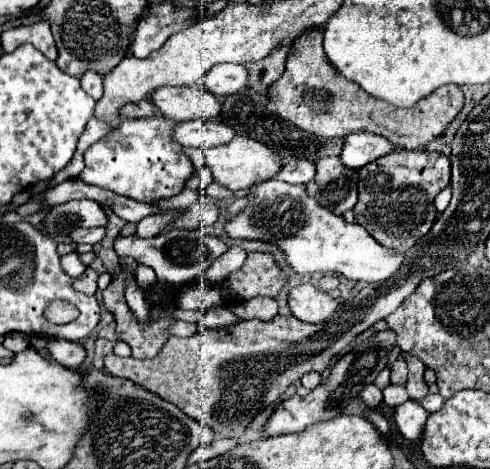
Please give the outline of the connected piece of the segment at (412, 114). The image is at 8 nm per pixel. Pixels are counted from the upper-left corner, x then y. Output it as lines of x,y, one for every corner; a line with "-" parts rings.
318,27
306,29
306,33
302,33
302,37
292,43
286,59
286,69
282,77
274,81
274,85
270,85
268,93
270,101
276,107
276,113
302,131
322,137
346,137
350,133
370,131
404,149
424,147
432,139
436,139
460,113
464,103
464,95
458,85
444,85
410,109
400,109
368,95
360,85
354,85
354,81
346,81
346,77
342,77
330,65
322,49
322,31

